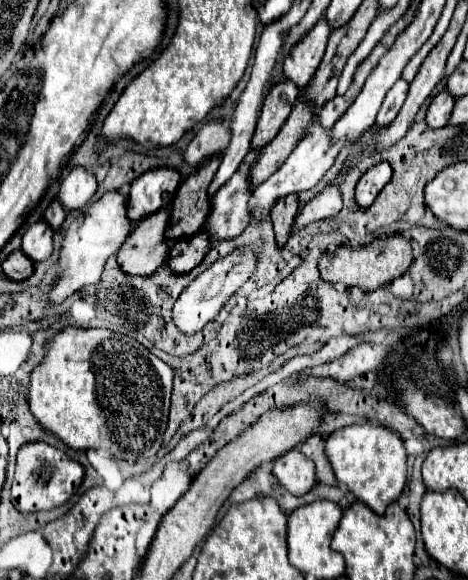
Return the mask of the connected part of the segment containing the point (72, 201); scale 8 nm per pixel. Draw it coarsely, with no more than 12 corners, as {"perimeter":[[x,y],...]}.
{"perimeter":[[76,165],[62,181],[58,201],[84,209],[98,189],[98,179]]}

